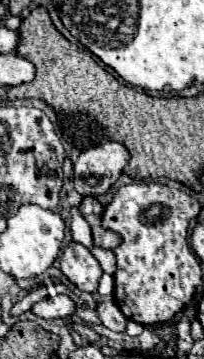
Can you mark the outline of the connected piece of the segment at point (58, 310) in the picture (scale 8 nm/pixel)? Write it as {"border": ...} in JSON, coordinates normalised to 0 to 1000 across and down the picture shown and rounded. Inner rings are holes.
{"border":[[[270,822],[221,827],[162,855],[162,872],[211,889],[279,889],[279,883],[338,883],[377,861],[377,844],[338,822]]]}

